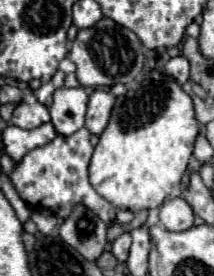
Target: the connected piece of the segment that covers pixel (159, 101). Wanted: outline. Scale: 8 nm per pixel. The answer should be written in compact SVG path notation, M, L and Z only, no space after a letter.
M160 71L146 73L130 85L124 97L116 99L110 123L90 159L88 177L92 187L116 209L160 207L188 169L198 129L192 99L182 87Z

